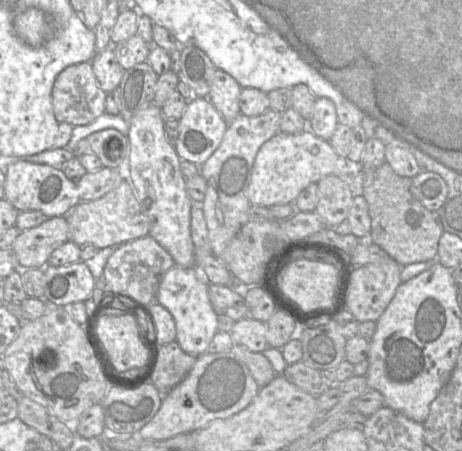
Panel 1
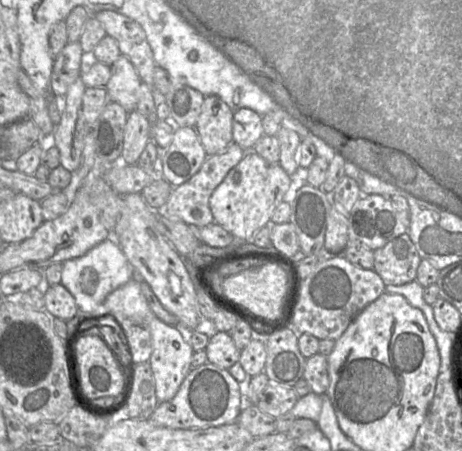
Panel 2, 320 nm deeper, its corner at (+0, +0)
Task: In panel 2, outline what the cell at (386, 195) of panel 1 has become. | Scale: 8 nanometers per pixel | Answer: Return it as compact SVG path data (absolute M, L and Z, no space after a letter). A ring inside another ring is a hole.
M408 233L374 251L374 271L386 286L400 286L416 280L421 261Z

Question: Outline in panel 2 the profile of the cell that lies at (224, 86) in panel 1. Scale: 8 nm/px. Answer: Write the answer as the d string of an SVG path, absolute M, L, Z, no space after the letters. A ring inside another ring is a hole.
M205 97L194 128L207 156L220 153L233 143L233 116L234 112L220 97Z

